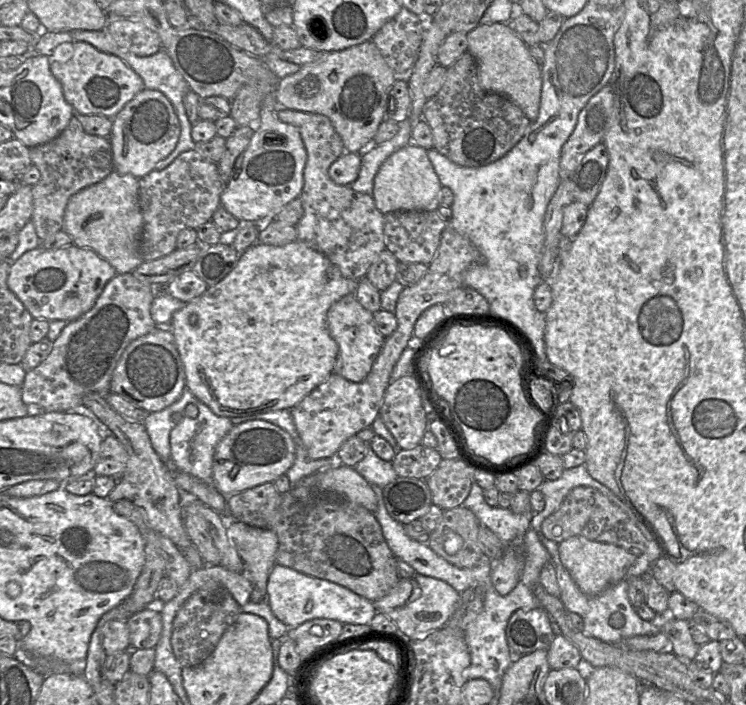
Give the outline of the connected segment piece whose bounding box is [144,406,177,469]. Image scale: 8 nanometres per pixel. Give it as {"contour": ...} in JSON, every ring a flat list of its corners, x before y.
{"contour":[[172,406,147,415,144,426,151,441,151,445,160,459,168,466,171,463,170,433,175,424,172,421]]}

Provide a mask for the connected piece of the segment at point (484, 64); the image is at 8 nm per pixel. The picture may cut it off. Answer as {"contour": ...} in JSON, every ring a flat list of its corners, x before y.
{"contour":[[507,23,479,24,467,33,468,52,477,64,480,86,513,101,531,121,539,114,542,76,541,67,528,51,528,46]]}

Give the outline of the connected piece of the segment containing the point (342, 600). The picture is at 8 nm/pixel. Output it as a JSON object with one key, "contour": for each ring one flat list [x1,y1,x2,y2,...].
{"contour":[[276,563,267,584,267,602,275,616,289,628,316,619,334,619,342,624,370,625,377,613,373,602,335,582,310,576]]}

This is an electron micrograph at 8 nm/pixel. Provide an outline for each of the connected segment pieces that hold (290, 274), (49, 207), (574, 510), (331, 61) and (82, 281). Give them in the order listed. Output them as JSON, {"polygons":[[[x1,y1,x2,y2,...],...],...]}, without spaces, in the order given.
{"polygons":[[[298,239,282,246,254,243,239,254,236,265,223,279,212,286,208,286,203,294,173,314,169,329,173,333,184,366,185,387,218,416,232,418,273,412,280,409,291,410,315,387,325,381,331,373,334,373,337,344,328,329,327,312,342,297,350,293,356,293,358,281,344,277,339,268,323,253]],[[75,114,55,139,30,148,30,158,41,174,39,181,32,186,31,217,41,242,63,229,65,209,72,195,99,183,115,170,109,138,85,132]],[[577,486,568,492,556,512,542,522,541,534,556,543,561,543,573,536,582,536,591,541,614,544,634,556,639,556,647,547,646,537,637,526,642,521,638,516,638,522,634,519,638,511,632,511,626,504,623,505,634,517,630,517,597,489]],[[371,39,344,50,326,52,313,63,301,66,298,72,287,75,279,81,276,101,279,107,285,109,328,117,341,137,345,151,359,153,363,147,373,143,379,125,386,118,388,96,394,82,394,71]],[[71,244,56,250,48,250,41,246,27,251,11,264,7,285,34,319,73,321,94,306,106,284,116,274,115,268,108,261,89,248]]]}

